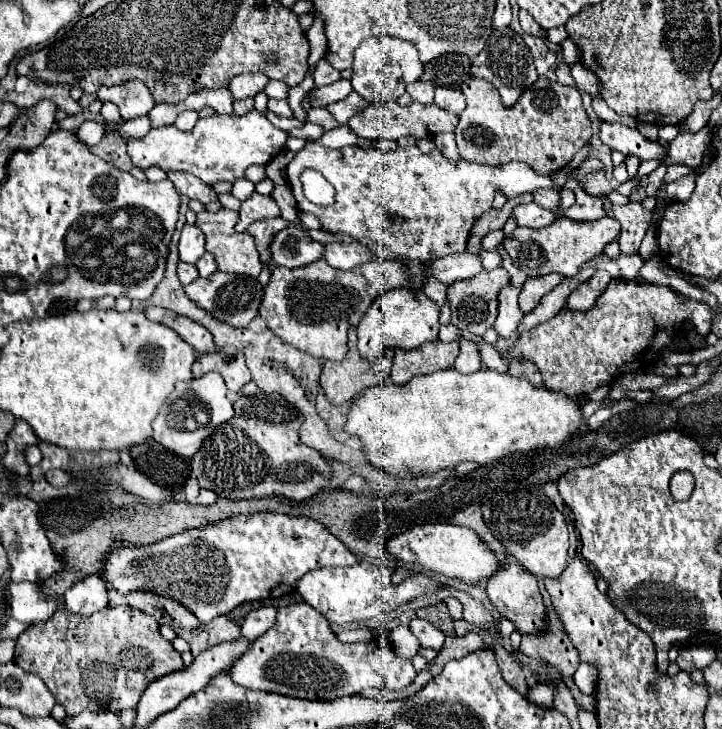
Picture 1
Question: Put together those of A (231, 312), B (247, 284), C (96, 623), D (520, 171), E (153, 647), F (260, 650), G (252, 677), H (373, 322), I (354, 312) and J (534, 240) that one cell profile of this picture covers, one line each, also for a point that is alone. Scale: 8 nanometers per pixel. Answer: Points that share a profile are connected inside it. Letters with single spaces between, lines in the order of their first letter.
A B
C E
D
F G
H
I
J

